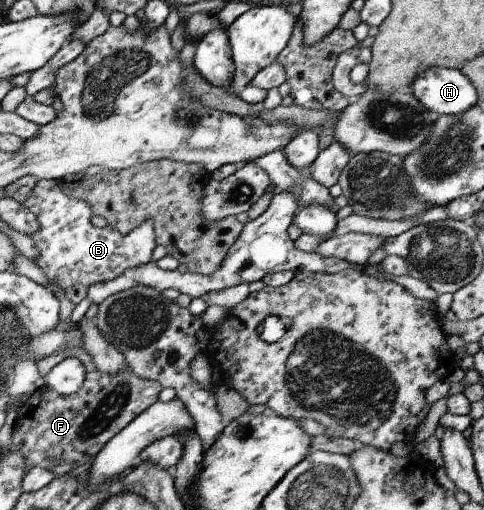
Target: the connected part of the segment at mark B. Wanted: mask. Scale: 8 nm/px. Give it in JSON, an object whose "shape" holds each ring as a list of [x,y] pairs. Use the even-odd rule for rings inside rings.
{"shape":[[[53,179],[39,180],[23,204],[35,217],[39,228],[32,239],[39,251],[33,263],[45,273],[49,283],[57,283],[65,292],[68,287],[81,284],[87,288],[117,279],[121,273],[151,263],[157,237],[154,227],[141,223],[127,234],[113,230],[111,225],[100,229],[91,224],[90,206],[69,197],[60,183]]]}

